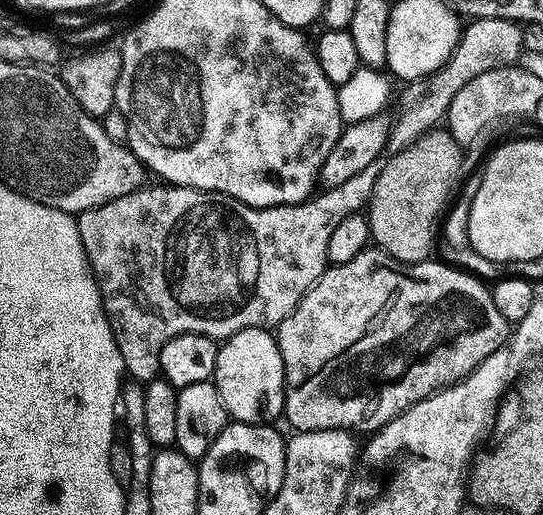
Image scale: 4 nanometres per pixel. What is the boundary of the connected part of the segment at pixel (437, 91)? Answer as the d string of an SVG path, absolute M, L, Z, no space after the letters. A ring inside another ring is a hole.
M475 18L465 23L459 33L458 43L450 53L446 62L437 70L415 82L405 83L401 88L402 95L397 95L396 102L402 107L398 110L394 122L389 123L386 136L387 155L408 148L408 144L424 136L429 130L435 129L445 119L448 108L452 104L452 96L468 84L468 80L476 80L483 72L492 72L492 68L512 66L523 57L522 33L523 27L517 21L509 18Z

